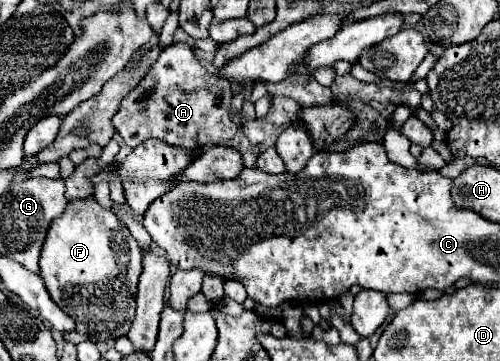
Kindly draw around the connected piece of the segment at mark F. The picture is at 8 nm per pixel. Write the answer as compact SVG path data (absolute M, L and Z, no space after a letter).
M95 197L73 199L67 203L67 211L59 215L51 227L39 255L39 275L49 291L51 299L77 323L77 331L89 335L95 343L111 343L121 335L127 335L135 317L137 281L141 275L141 249L131 237L129 229L117 219L117 215L101 207Z

